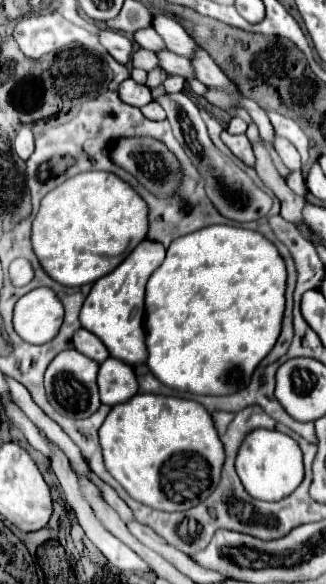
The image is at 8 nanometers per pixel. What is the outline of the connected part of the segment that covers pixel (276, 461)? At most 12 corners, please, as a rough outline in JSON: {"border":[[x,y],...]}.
{"border":[[252,431],[236,457],[244,489],[260,501],[304,479],[298,443]]}

